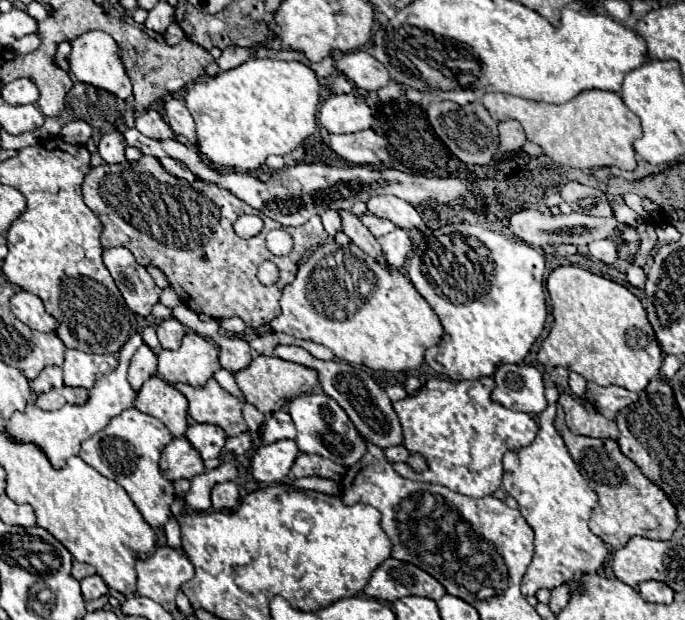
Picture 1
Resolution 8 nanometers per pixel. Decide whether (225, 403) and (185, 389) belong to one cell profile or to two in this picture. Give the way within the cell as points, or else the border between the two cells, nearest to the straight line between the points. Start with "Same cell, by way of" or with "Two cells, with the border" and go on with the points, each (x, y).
Same cell, by way of (205, 398)

